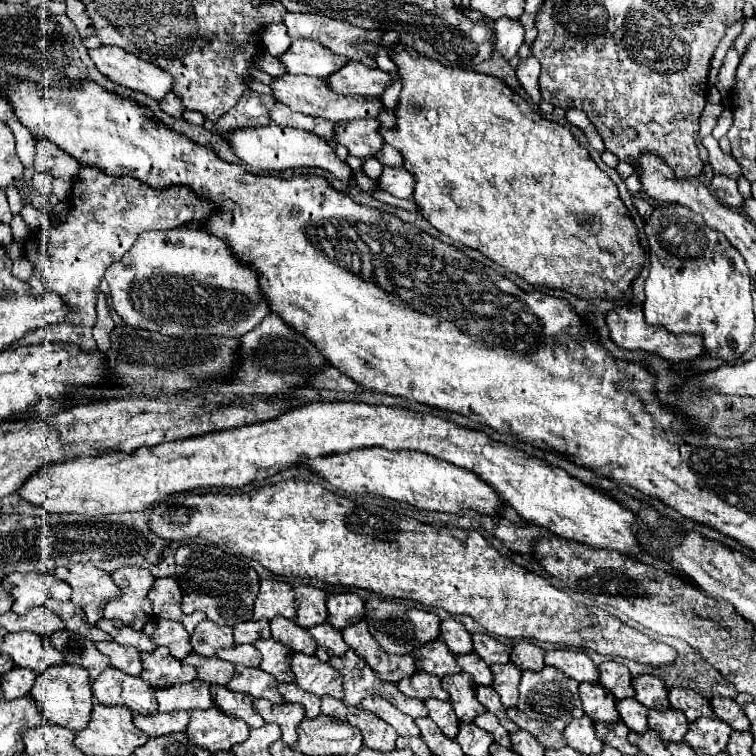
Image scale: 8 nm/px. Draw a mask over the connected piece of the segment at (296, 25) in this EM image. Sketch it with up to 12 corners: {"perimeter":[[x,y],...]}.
{"perimeter":[[286,13],[292,39],[318,39],[336,55],[376,65],[356,45],[382,33],[312,13]]}

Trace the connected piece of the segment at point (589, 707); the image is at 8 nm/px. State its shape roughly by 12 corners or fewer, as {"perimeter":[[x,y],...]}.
{"perimeter":[[580,683],[584,713],[620,721],[616,697],[600,683]]}

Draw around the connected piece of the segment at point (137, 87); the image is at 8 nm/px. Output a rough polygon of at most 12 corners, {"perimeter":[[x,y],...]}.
{"perimeter":[[122,47],[92,49],[96,67],[114,83],[164,99],[168,71]]}

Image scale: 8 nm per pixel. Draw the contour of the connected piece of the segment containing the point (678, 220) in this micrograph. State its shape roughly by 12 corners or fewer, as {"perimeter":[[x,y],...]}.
{"perimeter":[[682,205],[646,219],[644,319],[736,363],[750,271]]}

